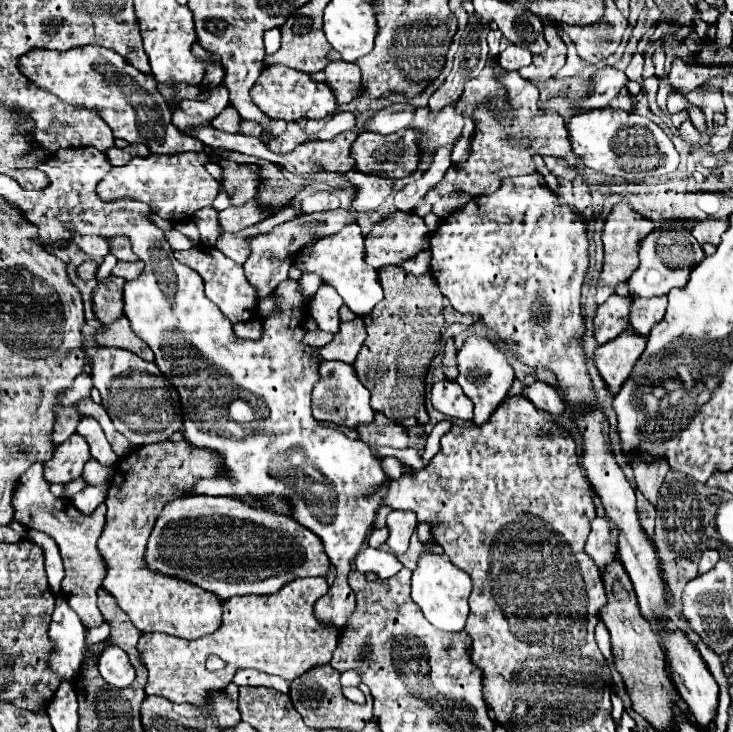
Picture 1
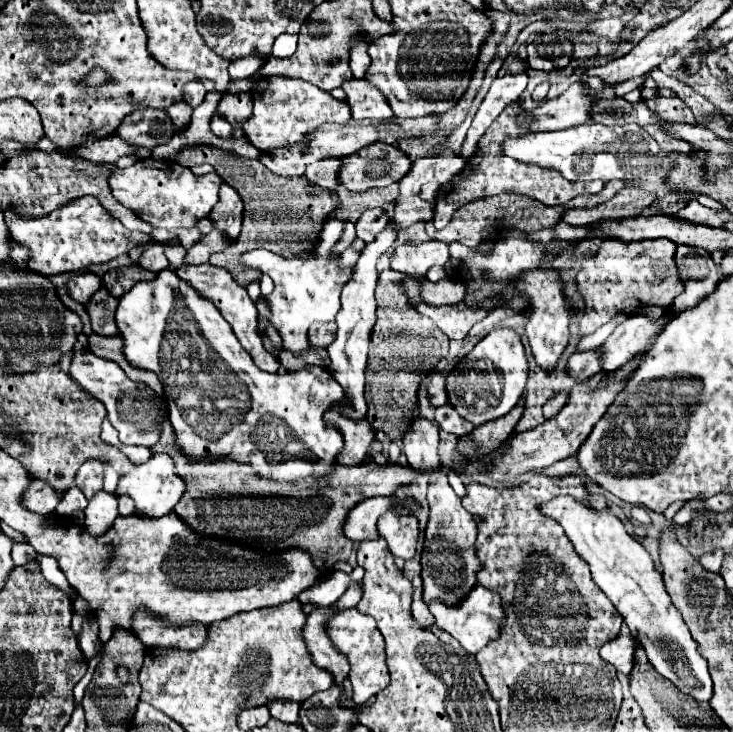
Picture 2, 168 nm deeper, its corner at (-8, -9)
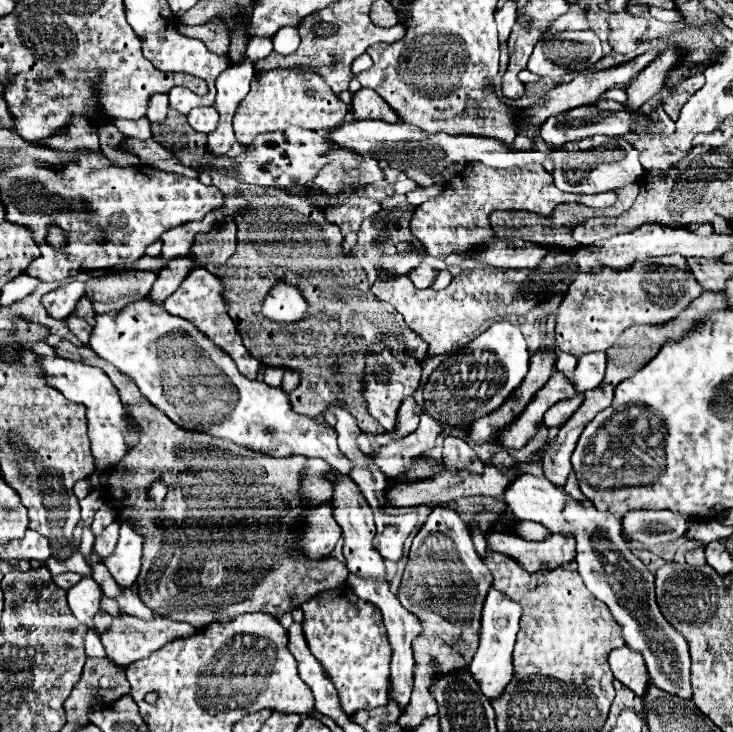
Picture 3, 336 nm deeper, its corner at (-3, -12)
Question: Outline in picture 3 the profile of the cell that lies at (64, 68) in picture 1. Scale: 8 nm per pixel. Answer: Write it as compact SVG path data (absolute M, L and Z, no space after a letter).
M138 118L138 120L114 120L116 128L128 136L128 138L138 138L138 140L148 140L150 136L150 120Z

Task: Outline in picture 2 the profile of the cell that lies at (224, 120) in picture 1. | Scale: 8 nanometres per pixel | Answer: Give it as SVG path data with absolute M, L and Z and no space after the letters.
M213 115L213 119L211 119L211 131L217 137L223 137L223 139L233 137L233 127L223 117L219 117L219 115Z

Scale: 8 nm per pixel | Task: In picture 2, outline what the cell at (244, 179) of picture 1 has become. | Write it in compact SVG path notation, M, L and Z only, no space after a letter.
M221 185L219 201L211 211L211 219L217 223L217 229L223 231L229 239L237 239L243 221L243 201L231 185Z

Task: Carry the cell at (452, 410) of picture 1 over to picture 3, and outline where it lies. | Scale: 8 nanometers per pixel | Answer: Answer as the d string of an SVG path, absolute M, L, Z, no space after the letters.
M462 434L460 436L444 436L444 446L442 446L442 460L444 468L454 472L454 470L468 470L472 474L482 474L484 472L484 462L478 458L474 448L464 442Z

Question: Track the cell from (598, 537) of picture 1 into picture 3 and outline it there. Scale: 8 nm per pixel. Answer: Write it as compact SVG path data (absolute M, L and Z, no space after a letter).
M532 474L516 476L504 492L504 502L518 518L540 522L552 532L574 534L578 550L578 572L586 588L610 608L610 612L622 626L626 644L644 654L654 686L672 696L692 698L688 644L684 636L678 634L660 614L654 596L654 576L628 550L628 544L620 534L620 522L614 518L614 514L598 512L590 502L574 504L574 500L570 500L562 488L556 488L546 478Z

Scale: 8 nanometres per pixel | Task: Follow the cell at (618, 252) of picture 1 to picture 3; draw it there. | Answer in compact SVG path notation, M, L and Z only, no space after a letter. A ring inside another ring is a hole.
M634 266L630 272L610 272L604 268L600 274L578 274L578 278L570 284L570 292L564 296L558 318L556 318L556 346L562 352L582 356L588 352L604 352L614 344L618 332L634 324L664 324L670 322L682 308L680 302L674 306L658 306L644 292L644 274ZM622 302L622 304L618 304ZM638 302L638 304L626 304Z

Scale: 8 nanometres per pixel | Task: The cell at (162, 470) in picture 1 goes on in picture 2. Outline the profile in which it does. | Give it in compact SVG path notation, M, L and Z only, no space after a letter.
M143 607L133 613L133 631L145 643L145 647L195 651L203 647L209 639L209 625L203 625L199 621L187 625L173 625Z

